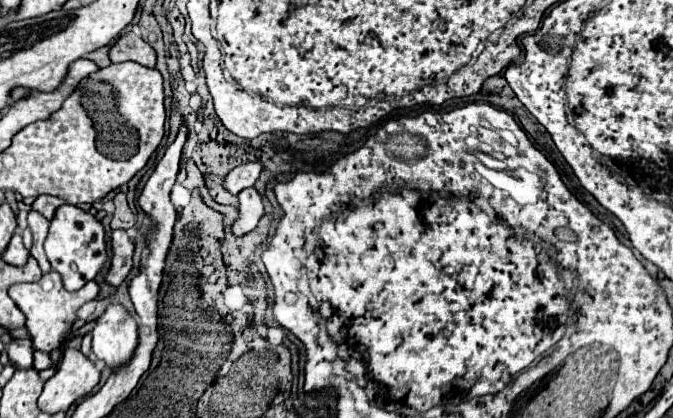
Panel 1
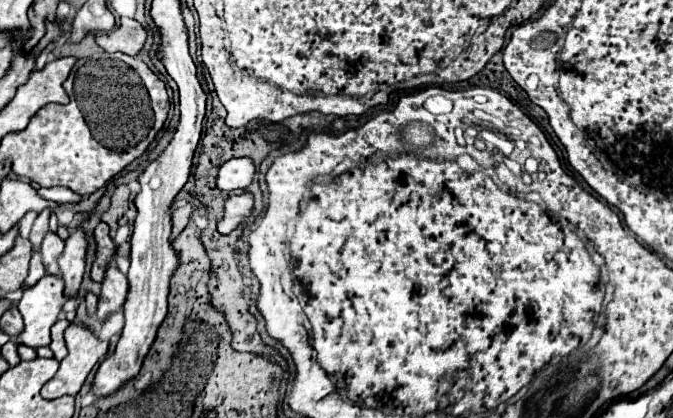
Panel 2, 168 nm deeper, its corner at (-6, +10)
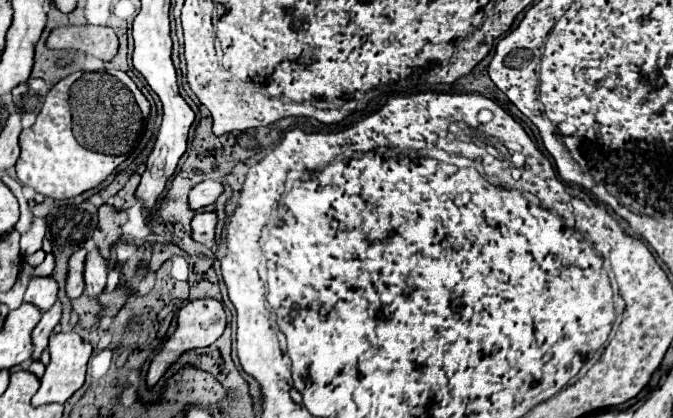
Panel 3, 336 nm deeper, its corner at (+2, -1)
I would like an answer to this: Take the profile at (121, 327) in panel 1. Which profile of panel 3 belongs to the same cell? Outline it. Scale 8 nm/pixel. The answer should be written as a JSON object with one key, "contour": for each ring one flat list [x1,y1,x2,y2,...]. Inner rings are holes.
{"contour":[[90,250,84,262,84,292,88,296,98,296,106,288,106,260,98,250]]}

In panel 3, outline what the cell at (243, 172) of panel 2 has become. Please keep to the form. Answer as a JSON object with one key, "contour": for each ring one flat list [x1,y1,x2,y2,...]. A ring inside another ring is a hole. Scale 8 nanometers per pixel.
{"contour":[[204,180,196,184,188,194,188,208,200,210,204,206,214,204,214,200,222,194,222,184,218,180]]}

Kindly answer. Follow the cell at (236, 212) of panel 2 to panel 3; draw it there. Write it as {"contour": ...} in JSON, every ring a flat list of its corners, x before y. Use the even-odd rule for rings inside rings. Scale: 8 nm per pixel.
{"contour":[[200,212,190,222,190,234,196,242,208,244,214,240,214,226,216,226,216,214,214,212]]}

